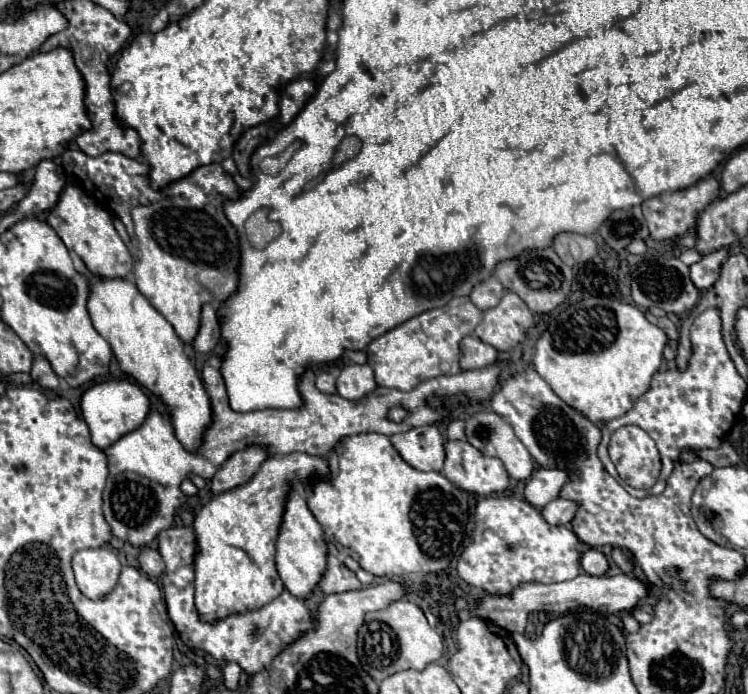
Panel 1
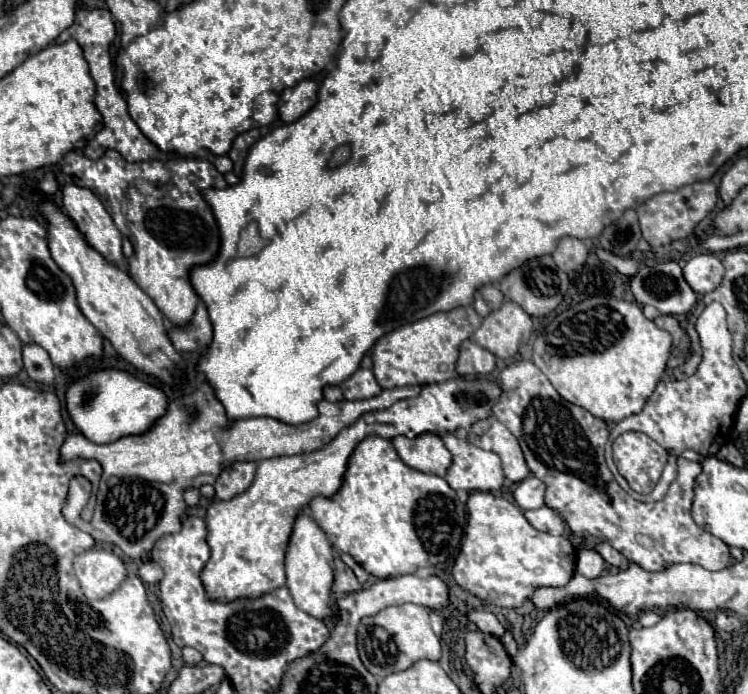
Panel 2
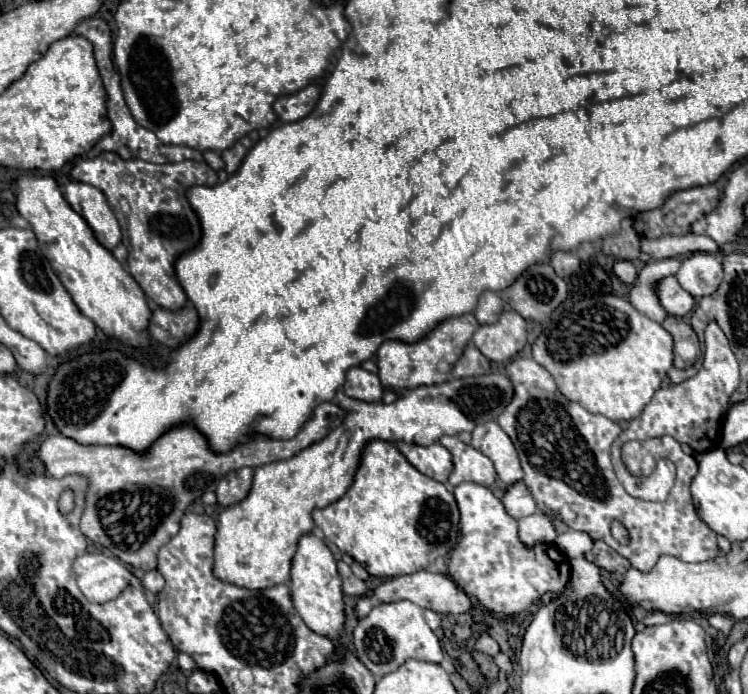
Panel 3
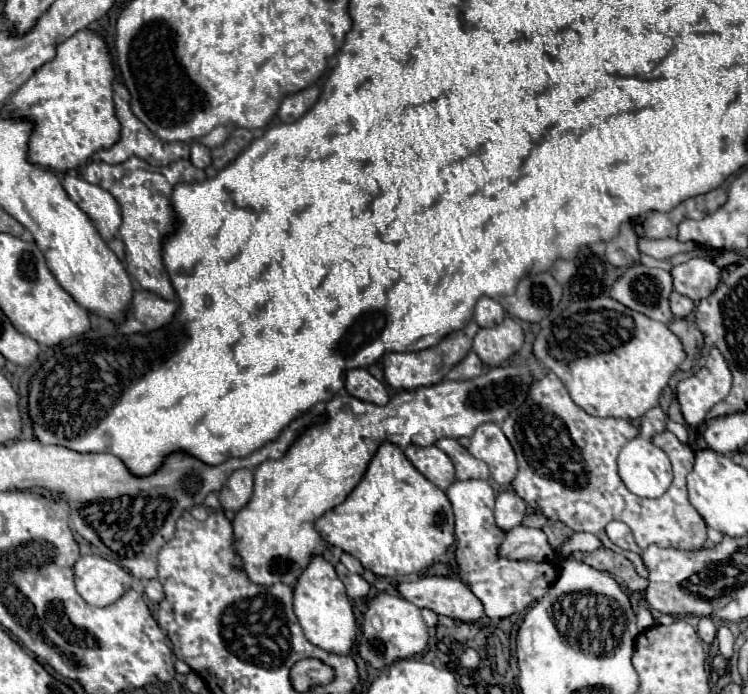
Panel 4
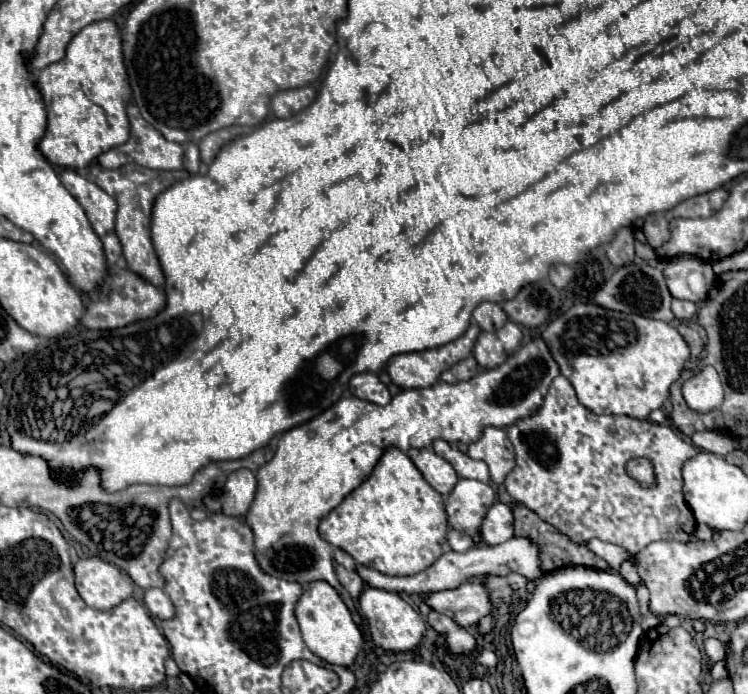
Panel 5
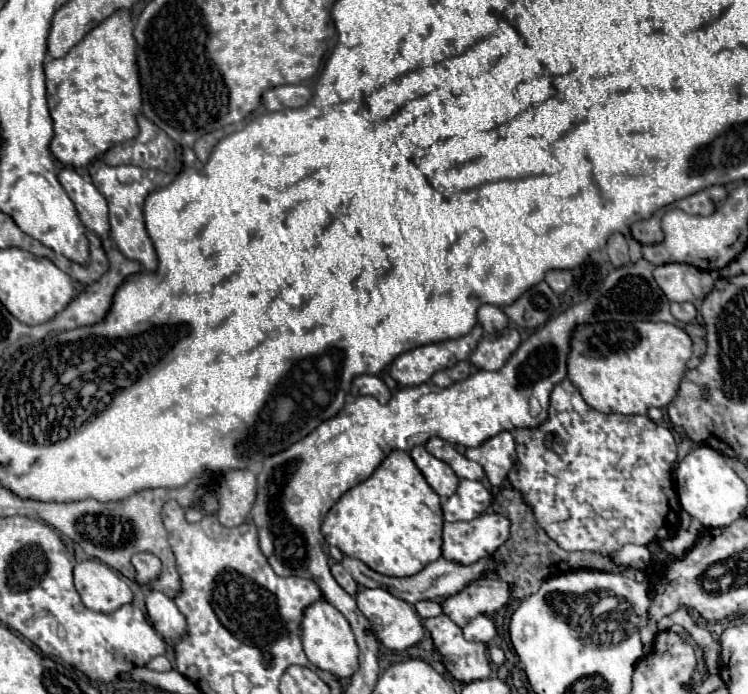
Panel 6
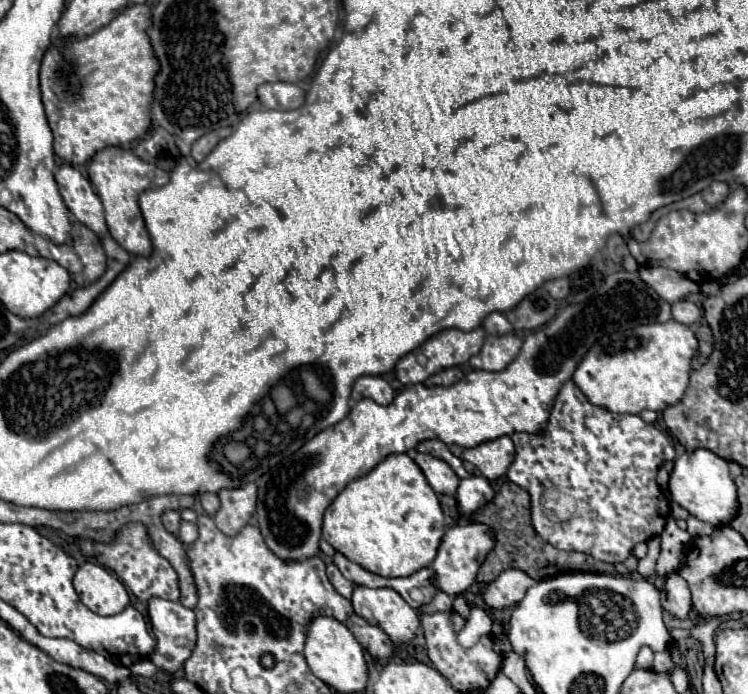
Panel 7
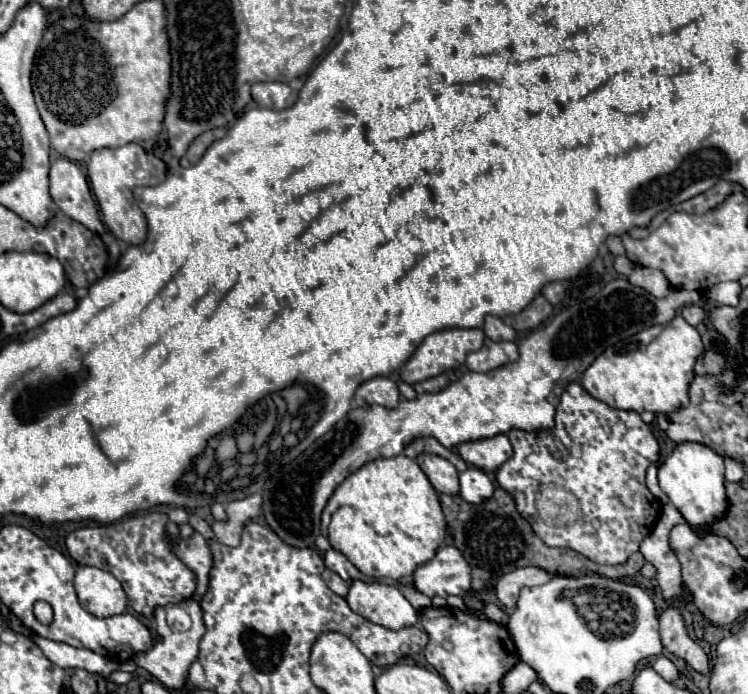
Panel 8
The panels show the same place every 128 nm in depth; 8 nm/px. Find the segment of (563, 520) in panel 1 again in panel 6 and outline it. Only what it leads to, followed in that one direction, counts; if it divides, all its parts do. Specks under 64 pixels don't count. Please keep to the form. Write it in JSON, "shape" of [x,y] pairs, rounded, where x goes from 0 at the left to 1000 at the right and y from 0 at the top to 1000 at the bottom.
{"shape":[[[460,801],[457,807],[457,816],[471,827],[471,833],[487,844],[487,847],[513,847],[519,850],[521,856],[527,856],[529,862],[545,867],[545,870],[556,870],[561,865],[580,865],[580,862],[599,862],[610,853],[615,853],[626,839],[647,830],[647,827],[658,827],[660,821],[666,821],[666,810],[660,810],[660,801],[650,801],[650,804],[642,804],[639,810],[628,813],[628,816],[618,816],[612,810],[602,810],[599,804],[586,804],[583,810],[575,810],[564,824],[553,827],[553,830],[545,830],[545,833],[521,833],[521,830],[513,830],[513,827],[505,827],[500,821],[495,821],[487,810],[476,807],[476,804],[465,804]]]}

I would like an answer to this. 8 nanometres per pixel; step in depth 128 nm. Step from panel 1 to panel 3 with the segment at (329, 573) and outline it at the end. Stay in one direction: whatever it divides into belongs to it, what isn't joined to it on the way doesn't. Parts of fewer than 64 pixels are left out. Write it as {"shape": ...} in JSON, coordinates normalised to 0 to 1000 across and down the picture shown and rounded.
{"shape":[[[457,807],[452,810],[452,824],[455,824],[455,830],[457,830],[457,850],[460,850],[460,856],[465,856],[465,859],[487,859],[489,856],[489,841],[481,836],[481,833],[476,833],[473,827],[471,827],[471,821],[468,821],[468,816],[463,816]]]}

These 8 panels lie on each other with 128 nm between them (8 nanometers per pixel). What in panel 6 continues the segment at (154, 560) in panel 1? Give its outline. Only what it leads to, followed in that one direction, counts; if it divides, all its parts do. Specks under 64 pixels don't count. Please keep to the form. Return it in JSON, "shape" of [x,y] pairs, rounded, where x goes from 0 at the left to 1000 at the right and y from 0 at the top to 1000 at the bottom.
{"shape":[[[203,850],[195,859],[195,876],[203,902],[209,905],[209,911],[214,911],[222,919],[222,925],[233,928],[241,919],[241,914],[246,914],[249,893],[243,882],[235,876],[230,862],[225,862],[211,850]]]}

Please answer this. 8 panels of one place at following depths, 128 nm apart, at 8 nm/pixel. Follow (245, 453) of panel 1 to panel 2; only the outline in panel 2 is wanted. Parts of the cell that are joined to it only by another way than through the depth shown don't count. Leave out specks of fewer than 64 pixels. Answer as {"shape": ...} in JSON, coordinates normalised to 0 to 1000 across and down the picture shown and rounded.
{"shape":[[[313,666],[297,677],[291,686],[286,703],[289,703],[289,718],[294,720],[307,720],[310,715],[326,709],[342,683],[342,666]]]}

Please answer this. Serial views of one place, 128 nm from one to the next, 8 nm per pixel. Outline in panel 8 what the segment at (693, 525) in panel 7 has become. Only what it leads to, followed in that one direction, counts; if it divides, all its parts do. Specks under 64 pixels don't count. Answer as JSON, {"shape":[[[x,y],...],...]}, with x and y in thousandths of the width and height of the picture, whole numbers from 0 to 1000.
{"shape":[[[888,726],[877,761],[856,784],[856,795],[861,798],[861,804],[866,810],[872,810],[880,821],[882,850],[885,850],[885,859],[893,870],[898,870],[898,865],[904,865],[914,856],[912,818],[909,818],[904,798],[898,795],[898,790],[893,784],[896,761],[906,752],[917,752],[917,749],[898,726]]]}

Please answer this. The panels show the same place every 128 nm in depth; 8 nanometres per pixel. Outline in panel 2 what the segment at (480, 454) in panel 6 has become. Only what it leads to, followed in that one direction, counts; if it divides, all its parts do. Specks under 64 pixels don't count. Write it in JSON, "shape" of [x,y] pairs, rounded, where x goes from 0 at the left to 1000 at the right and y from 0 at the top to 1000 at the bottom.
{"shape":[[[660,599],[634,608],[626,620],[626,634],[644,648],[663,651],[671,663],[674,686],[682,695],[695,695],[698,689],[709,686],[709,677],[703,671],[703,663],[701,663],[698,646],[693,643],[693,634]]]}

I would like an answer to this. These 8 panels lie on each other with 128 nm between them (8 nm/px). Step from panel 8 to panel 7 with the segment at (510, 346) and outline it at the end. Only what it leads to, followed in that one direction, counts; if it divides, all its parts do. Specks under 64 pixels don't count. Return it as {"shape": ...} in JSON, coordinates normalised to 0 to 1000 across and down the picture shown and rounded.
{"shape":[[[690,481],[650,484],[647,499],[639,513],[632,513],[627,524],[632,532],[664,536],[674,533],[695,507],[698,490]]]}

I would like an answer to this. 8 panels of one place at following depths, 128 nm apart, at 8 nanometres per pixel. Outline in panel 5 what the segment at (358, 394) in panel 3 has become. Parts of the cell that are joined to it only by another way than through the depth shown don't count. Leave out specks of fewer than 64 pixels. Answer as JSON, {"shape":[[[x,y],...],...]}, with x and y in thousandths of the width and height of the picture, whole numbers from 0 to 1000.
{"shape":[[[481,536],[468,545],[468,565],[476,573],[516,585],[521,579],[521,565],[519,559],[505,548],[503,539],[497,536]]]}

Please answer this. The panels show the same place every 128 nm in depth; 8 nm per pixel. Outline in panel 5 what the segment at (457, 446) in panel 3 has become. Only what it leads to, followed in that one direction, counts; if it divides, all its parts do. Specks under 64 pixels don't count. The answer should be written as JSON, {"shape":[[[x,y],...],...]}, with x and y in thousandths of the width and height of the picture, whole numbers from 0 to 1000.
{"shape":[[[583,634],[578,640],[578,646],[586,657],[591,657],[594,663],[599,663],[607,671],[607,677],[612,680],[615,689],[634,689],[642,695],[655,695],[652,671],[642,663],[631,663],[626,654],[615,651],[607,640],[599,640],[594,634]]]}

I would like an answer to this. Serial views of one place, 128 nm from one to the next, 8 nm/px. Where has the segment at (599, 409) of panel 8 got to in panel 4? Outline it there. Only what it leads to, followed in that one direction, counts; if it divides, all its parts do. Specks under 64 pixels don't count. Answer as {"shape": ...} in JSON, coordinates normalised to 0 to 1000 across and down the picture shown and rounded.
{"shape":[[[730,536],[730,545],[709,553],[703,579],[690,588],[668,617],[693,657],[693,683],[684,695],[690,712],[703,718],[706,723],[717,723],[730,746],[749,749],[767,767],[781,764],[799,772],[810,790],[837,801],[858,833],[866,830],[858,801],[832,793],[813,778],[807,758],[816,749],[837,752],[848,769],[850,784],[858,793],[864,793],[864,787],[869,784],[904,793],[936,793],[939,787],[944,787],[944,752],[922,726],[917,709],[917,686],[928,674],[928,648],[909,640],[898,622],[890,620],[885,625],[877,625],[872,637],[880,646],[890,648],[893,660],[898,663],[901,695],[885,718],[866,720],[842,712],[824,677],[824,657],[829,646],[853,625],[853,617],[840,605],[797,602],[783,597],[765,579],[754,553],[738,536]]]}

